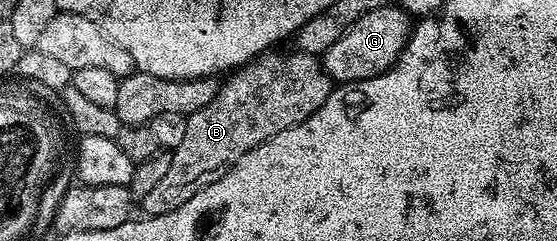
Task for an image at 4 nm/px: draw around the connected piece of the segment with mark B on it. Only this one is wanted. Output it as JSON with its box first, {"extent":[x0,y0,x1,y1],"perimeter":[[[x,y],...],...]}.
{"extent":[140,50,332,215],"perimeter":[[[270,50],[251,60],[219,87],[216,98],[204,110],[186,117],[188,131],[180,146],[170,152],[172,166],[168,166],[164,179],[149,194],[140,197],[140,208],[145,215],[168,214],[176,206],[184,206],[192,194],[224,178],[226,171],[240,162],[248,150],[268,142],[280,130],[304,122],[304,118],[324,106],[332,91],[331,78],[317,55],[297,51],[281,56],[278,50]]]}

